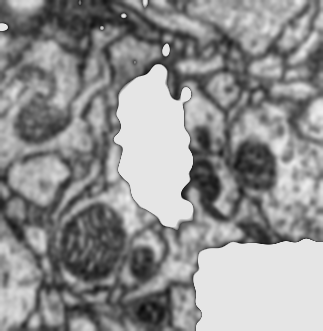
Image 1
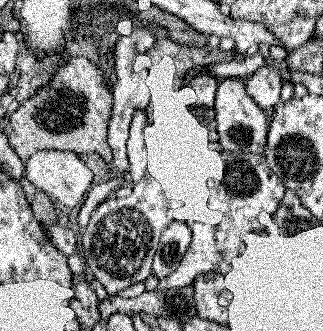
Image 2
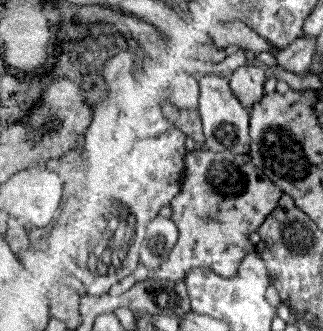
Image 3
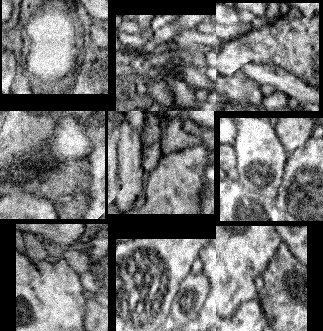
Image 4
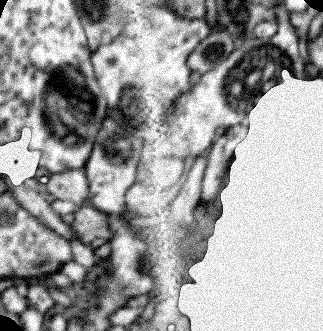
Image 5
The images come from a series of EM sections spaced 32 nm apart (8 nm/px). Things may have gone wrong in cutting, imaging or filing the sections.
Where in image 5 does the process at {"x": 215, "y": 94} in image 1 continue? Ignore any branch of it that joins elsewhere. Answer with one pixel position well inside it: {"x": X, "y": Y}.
{"x": 70, "y": 186}

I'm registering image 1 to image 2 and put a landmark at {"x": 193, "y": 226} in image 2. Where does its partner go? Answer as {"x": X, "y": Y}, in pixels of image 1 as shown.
{"x": 168, "y": 236}

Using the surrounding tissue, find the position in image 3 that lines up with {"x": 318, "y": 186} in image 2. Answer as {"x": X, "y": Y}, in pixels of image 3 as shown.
{"x": 312, "y": 186}

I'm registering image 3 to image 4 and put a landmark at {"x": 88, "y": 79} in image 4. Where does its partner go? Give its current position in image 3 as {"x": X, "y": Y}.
{"x": 73, "y": 63}

